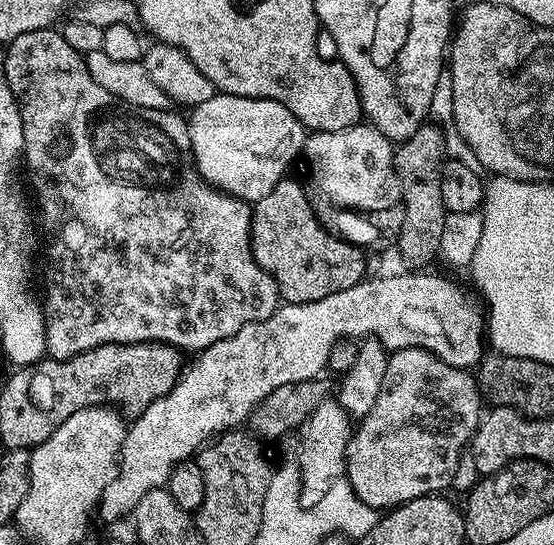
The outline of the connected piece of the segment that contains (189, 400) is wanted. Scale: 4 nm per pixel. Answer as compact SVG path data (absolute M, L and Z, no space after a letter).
M389 273L364 278L362 283L341 289L341 293L329 293L329 297L321 297L321 301L284 302L269 317L253 321L237 329L233 337L225 337L198 352L192 358L195 360L186 364L173 389L169 389L165 397L157 397L157 401L130 420L123 447L119 451L119 472L99 499L98 518L103 518L107 523L115 523L126 515L128 518L145 493L166 488L178 463L190 460L204 443L216 435L246 424L250 420L251 410L265 397L269 397L273 389L320 378L329 361L330 347L338 339L359 341L370 337L387 348L388 352L417 347L430 351L450 367L474 368L485 354L485 315L480 304L476 303L451 279L442 279L439 275Z

